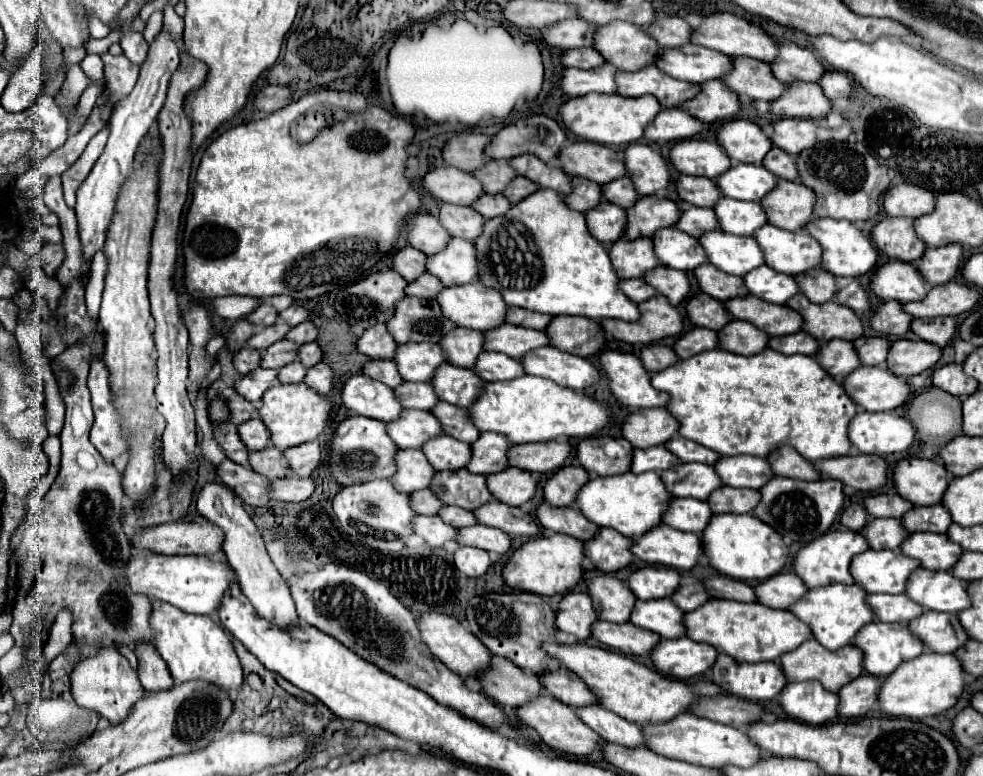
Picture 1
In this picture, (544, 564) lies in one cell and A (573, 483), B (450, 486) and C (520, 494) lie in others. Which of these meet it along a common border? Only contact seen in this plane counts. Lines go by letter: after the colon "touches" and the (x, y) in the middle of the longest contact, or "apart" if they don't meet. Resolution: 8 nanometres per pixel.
A: apart
B: apart
C: apart

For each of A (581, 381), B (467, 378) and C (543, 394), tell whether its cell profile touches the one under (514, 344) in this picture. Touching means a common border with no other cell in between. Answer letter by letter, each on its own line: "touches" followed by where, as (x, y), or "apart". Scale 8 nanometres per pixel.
A: touches (532, 349)
B: apart
C: apart

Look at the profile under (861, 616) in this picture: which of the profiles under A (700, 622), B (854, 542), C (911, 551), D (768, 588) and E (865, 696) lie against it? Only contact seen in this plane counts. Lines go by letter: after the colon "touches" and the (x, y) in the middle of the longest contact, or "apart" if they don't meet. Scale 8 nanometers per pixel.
A: touches (801, 621)
B: touches (831, 584)
C: apart
D: touches (798, 599)
E: apart

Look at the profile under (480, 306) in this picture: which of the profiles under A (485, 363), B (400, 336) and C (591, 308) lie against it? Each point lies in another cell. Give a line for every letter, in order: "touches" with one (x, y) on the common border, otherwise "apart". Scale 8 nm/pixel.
A: apart
B: touches (442, 313)
C: touches (494, 290)

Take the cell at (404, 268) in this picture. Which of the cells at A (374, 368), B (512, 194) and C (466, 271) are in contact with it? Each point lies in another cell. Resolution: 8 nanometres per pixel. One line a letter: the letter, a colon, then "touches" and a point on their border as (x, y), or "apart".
A: apart
B: apart
C: touches (425, 263)

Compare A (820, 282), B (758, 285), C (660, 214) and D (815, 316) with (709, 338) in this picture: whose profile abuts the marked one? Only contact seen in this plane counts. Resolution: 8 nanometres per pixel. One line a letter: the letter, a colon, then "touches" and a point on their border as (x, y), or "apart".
A: apart
B: apart
C: apart
D: apart

